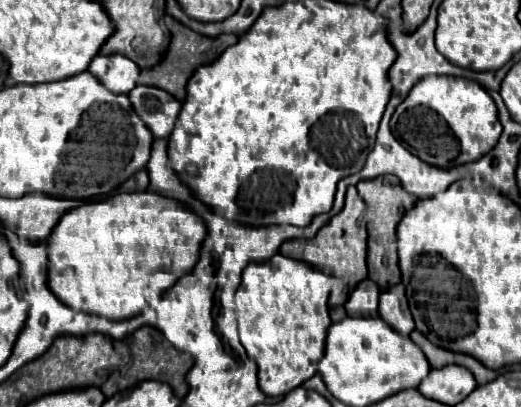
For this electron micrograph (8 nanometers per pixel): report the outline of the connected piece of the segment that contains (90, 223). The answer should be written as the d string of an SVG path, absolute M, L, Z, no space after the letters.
M151 191L143 193L117 193L101 203L87 203L71 209L53 227L47 239L47 285L51 293L65 301L67 307L101 315L111 321L123 321L139 315L143 307L161 297L173 281L189 273L199 259L199 247L205 239L205 223L181 203L161 197Z

